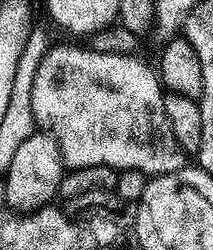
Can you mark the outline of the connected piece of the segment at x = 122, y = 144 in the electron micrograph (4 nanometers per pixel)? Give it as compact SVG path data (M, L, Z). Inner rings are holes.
M90 45L84 46L55 46L46 51L37 65L36 76L33 78L32 86L32 110L35 117L35 125L40 131L50 134L57 144L57 148L63 157L64 167L76 170L77 168L89 168L90 166L111 166L113 169L136 170L148 176L156 174L168 174L177 172L185 165L185 155L175 143L173 128L169 128L169 116L165 116L165 100L163 84L154 65L142 62L139 56L132 56L130 53L125 55L107 55L105 52L95 51Z

